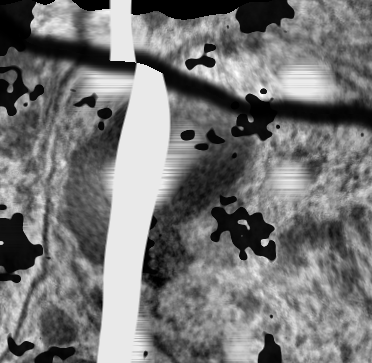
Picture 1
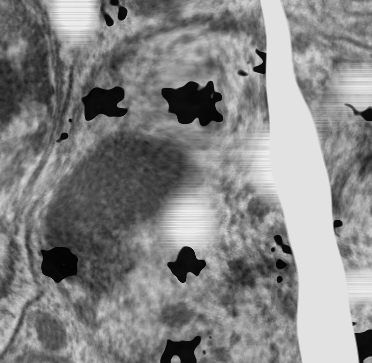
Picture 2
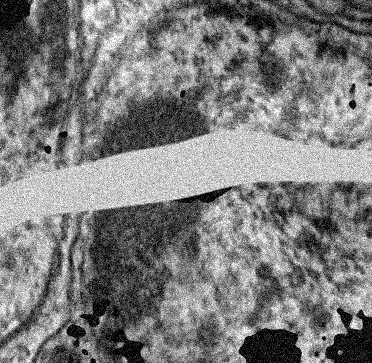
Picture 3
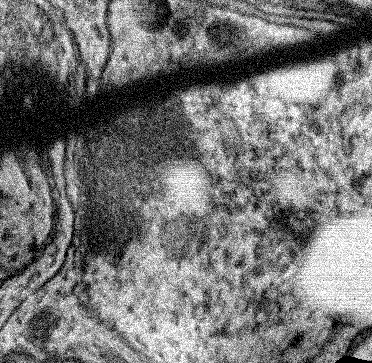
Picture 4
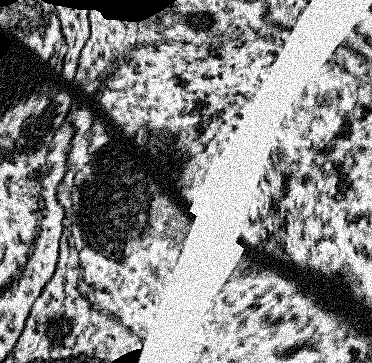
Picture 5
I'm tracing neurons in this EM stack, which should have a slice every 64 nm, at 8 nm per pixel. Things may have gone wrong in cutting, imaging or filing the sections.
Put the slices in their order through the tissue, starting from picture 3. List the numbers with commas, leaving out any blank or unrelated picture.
3, 2, 1, 5, 4

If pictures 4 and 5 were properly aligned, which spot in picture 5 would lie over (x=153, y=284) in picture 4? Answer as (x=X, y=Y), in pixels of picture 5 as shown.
(x=155, y=272)

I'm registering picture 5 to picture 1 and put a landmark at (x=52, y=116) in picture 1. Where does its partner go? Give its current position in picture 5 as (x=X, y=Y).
(x=76, y=114)

